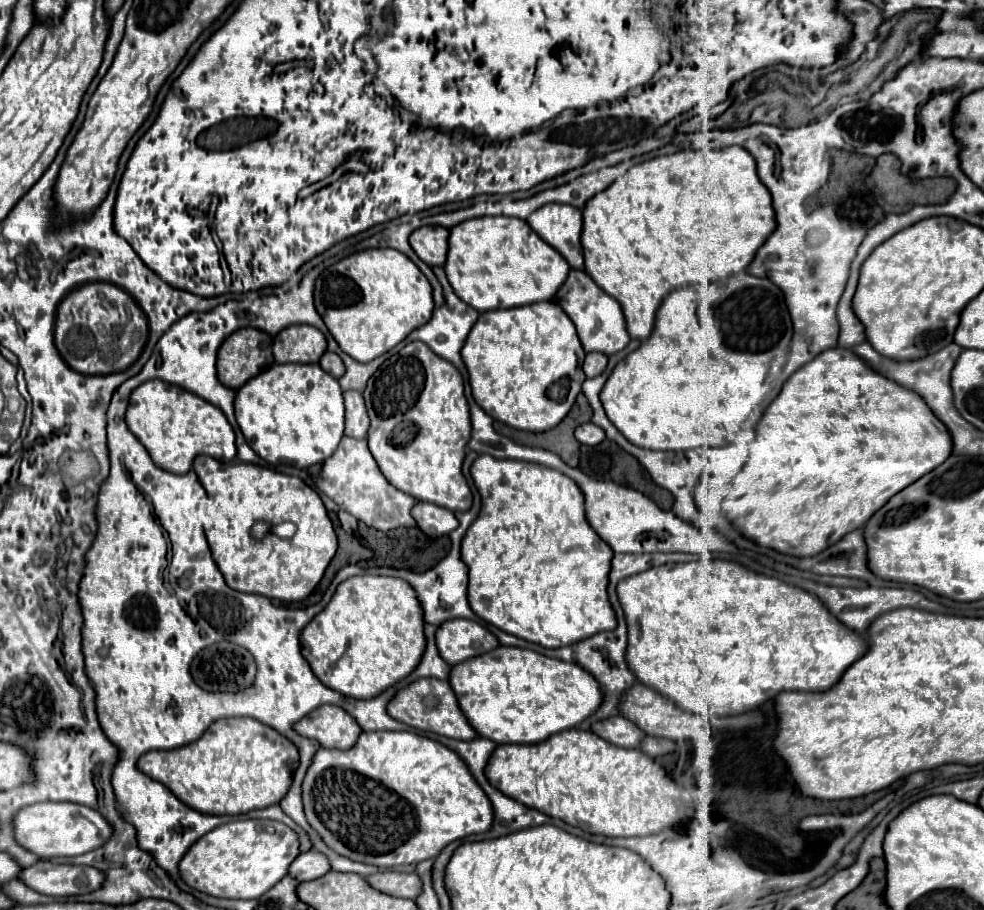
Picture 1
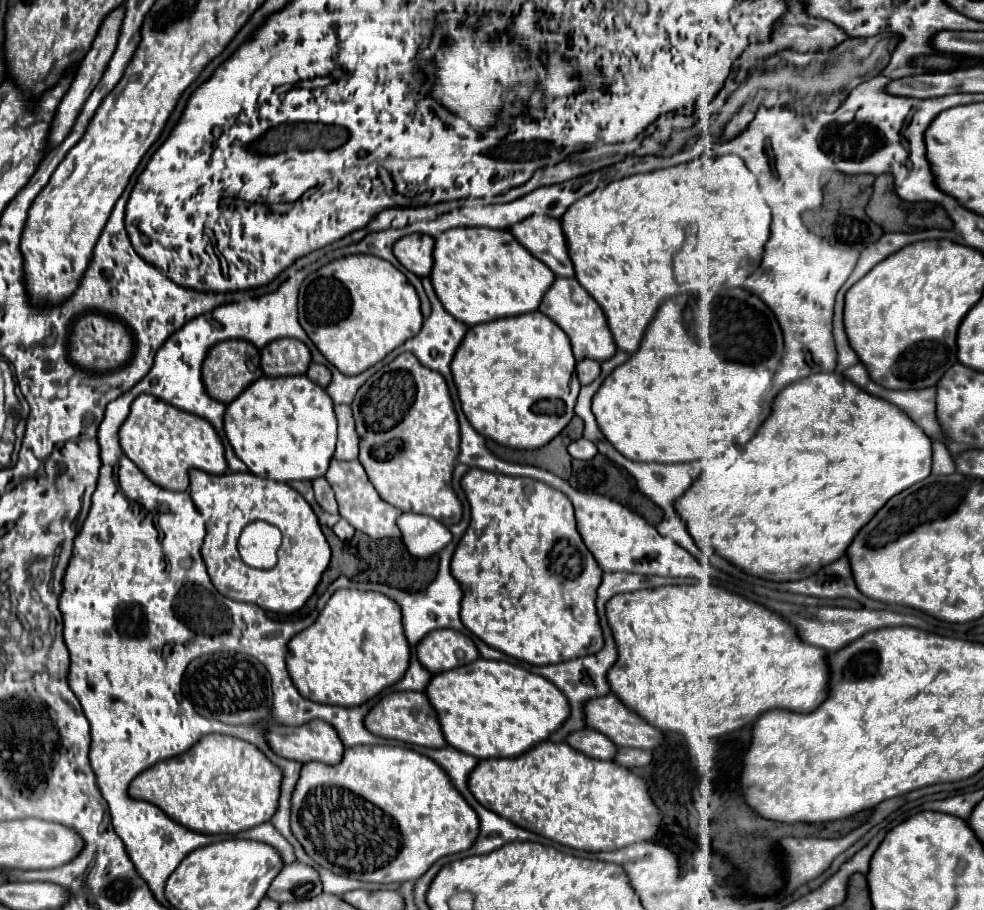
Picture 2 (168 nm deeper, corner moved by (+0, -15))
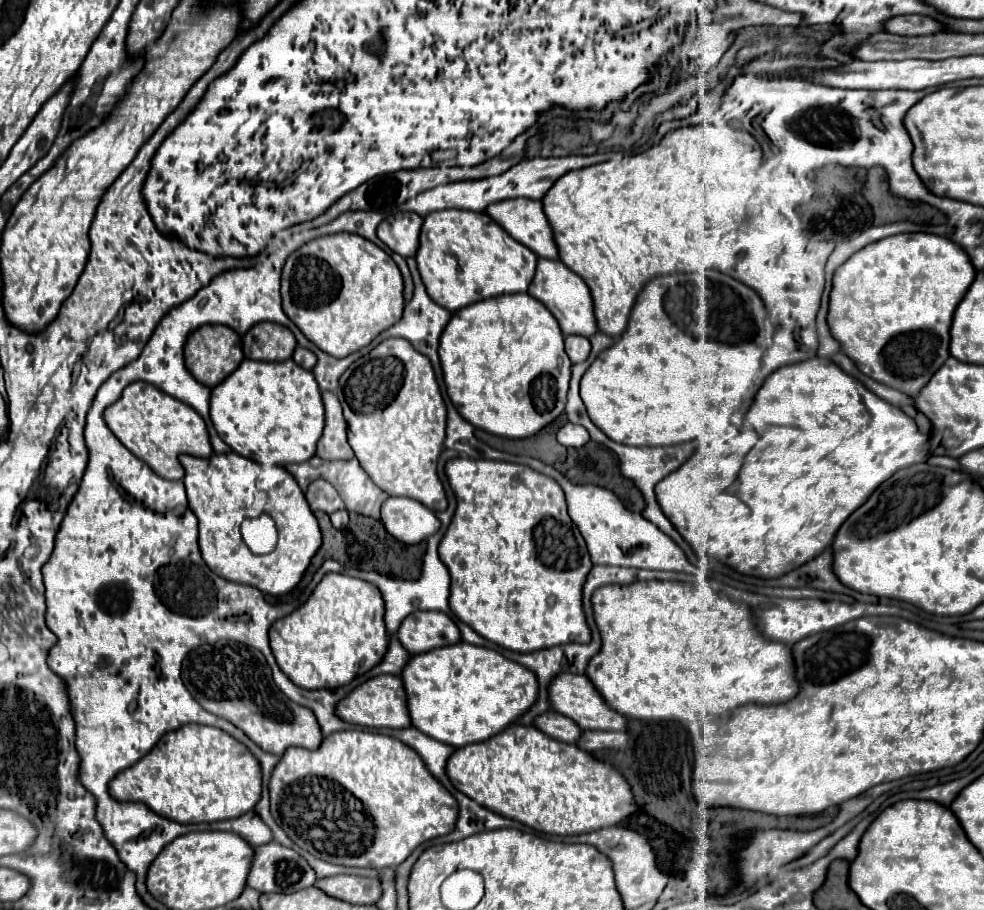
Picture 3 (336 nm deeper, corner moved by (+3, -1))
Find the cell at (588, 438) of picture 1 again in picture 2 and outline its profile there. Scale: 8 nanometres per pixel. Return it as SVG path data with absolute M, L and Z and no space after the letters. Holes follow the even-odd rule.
M579 438L569 444L569 454L577 460L591 460L597 454L597 446L587 438Z

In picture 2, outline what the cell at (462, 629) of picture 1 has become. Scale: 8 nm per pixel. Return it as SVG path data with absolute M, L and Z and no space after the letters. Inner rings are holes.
M451 628L429 632L421 640L417 648L417 656L419 656L419 662L431 674L447 672L481 658L475 642L469 636Z

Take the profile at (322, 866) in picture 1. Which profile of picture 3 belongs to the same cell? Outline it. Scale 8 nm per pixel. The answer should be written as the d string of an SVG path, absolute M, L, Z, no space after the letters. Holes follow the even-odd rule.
M268 842L262 846L254 846L254 858L250 864L250 872L246 878L246 886L258 890L258 892L280 892L280 894L290 894L304 890L316 882L314 870L308 866L308 862L294 852L292 848L286 848L278 842Z

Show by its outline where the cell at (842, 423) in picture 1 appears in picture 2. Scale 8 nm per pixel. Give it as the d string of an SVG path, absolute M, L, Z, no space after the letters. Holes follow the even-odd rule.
M819 372L819 374L811 374L811 376L783 388L779 392L779 396L775 398L775 402L773 402L771 416L757 430L755 438L741 450L735 464L731 464L723 474L713 474L711 472L711 474L705 476L705 470L703 470L701 476L697 478L697 482L691 486L691 490L687 490L685 496L681 496L675 502L677 504L675 508L677 508L679 516L685 520L687 530L693 536L693 540L697 542L699 548L701 548L701 544L713 548L719 556L723 556L725 560L733 562L735 566L743 568L745 572L749 572L753 576L779 580L779 582L781 580L803 580L803 578L809 578L815 572L819 572L823 566L827 566L827 564L835 562L837 558L841 558L847 552L853 538L857 536L857 532L887 504L887 500L891 500L899 492L907 490L909 486L925 480L931 474L931 466L933 466L933 442L909 418L909 414L905 414L895 404L889 404L887 400L881 400L879 396L871 396L869 392L863 392L859 386L851 384L851 380L847 380L839 372Z

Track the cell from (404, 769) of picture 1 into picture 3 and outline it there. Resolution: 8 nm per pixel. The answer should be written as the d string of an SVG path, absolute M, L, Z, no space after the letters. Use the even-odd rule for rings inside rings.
M366 730L334 732L316 750L288 748L270 776L270 812L288 838L312 856L342 866L388 868L402 864L426 840L452 832L456 800L428 774L424 762L400 740Z

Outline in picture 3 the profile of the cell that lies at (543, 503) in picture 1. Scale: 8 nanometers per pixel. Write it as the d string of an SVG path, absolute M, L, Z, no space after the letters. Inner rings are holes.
M452 458L446 462L444 470L458 504L438 546L440 560L452 578L450 610L474 632L512 652L534 652L568 642L590 642L580 590L592 562L582 534L568 516L566 498L558 482L528 466L496 460Z

